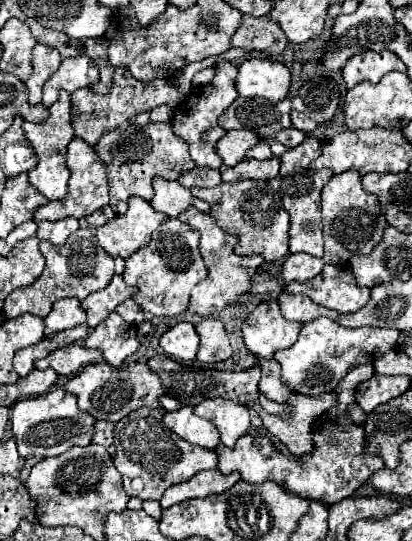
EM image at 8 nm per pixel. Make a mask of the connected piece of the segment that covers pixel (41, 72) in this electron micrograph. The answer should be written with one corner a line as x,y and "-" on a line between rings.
37,43
35,49
33,49
33,73
31,73
31,77
25,81
25,85
27,85
27,89
29,89
29,103
31,103
31,105
41,103
43,83
57,71
57,65
61,65
61,55
59,55
59,51

